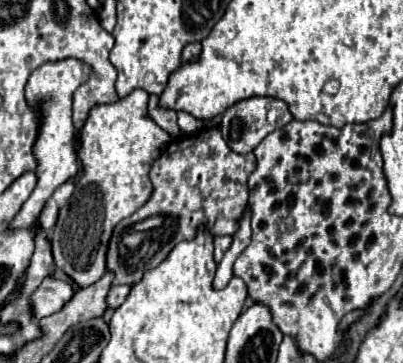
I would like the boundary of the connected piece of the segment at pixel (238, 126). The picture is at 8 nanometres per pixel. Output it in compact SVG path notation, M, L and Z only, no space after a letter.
M250 97L244 101L238 101L236 105L232 105L230 109L226 109L222 113L222 123L220 123L220 131L224 141L230 145L232 151L236 153L250 153L254 151L254 147L272 131L280 129L292 119L288 105L280 99L274 97Z

